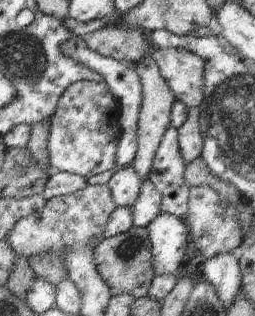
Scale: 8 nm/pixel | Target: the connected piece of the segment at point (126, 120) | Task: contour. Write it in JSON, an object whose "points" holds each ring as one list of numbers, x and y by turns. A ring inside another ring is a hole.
{"points":[[71,36,69,41,66,41,61,46,62,52,66,56,71,56,76,62,82,63,83,66,96,71,104,77,104,81,108,85,111,95,117,99,120,105,120,126,122,134,116,149,117,167,131,166,135,159,136,151,138,150,137,128,140,109,142,106,142,85,140,77,135,70,131,70,125,63,118,62,113,58,108,58,99,55,96,51,89,49,86,46,86,41,81,36]]}

